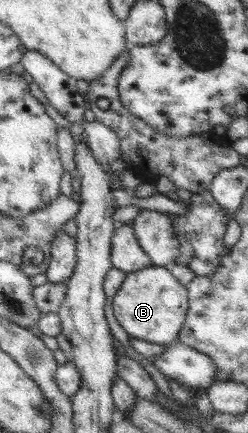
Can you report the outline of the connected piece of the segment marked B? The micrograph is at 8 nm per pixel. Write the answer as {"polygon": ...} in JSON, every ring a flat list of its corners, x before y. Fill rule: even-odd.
{"polygon":[[155,265,131,272,112,303,114,317,130,337,165,347,178,341,190,308,186,285,175,279,169,267]]}

